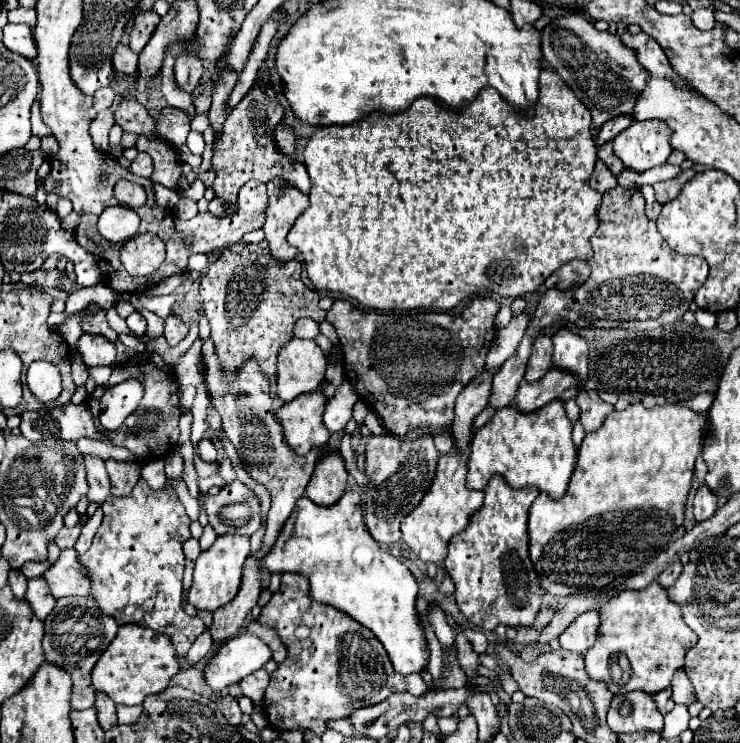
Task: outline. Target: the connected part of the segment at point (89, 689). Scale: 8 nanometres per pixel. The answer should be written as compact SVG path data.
M65 598L59 600L53 608L53 612L45 620L45 638L43 638L43 650L45 660L61 666L71 674L73 680L73 694L71 694L71 708L73 710L87 710L95 704L95 688L91 684L91 670L95 662L99 660L101 652L107 648L107 644L117 634L117 622L109 620L109 616L101 616L101 610L97 604L93 604L93 598Z

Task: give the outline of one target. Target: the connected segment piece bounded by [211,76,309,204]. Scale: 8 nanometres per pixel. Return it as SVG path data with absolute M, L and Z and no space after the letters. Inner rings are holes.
M263 76L255 80L253 88L241 98L241 102L229 112L223 130L213 140L211 166L217 176L213 182L213 192L225 204L237 204L239 188L247 180L259 180L267 184L275 177L284 178L293 188L309 194L309 174L301 162L277 150L274 141L274 128L283 120L283 106L271 86Z

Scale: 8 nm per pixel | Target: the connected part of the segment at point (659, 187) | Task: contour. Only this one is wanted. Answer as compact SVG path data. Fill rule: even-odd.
M691 168L691 170L683 170L679 176L671 178L671 180L665 180L665 182L655 182L653 188L655 188L655 198L659 204L667 204L669 200L677 198L681 188L685 186L685 182L689 182L697 172Z

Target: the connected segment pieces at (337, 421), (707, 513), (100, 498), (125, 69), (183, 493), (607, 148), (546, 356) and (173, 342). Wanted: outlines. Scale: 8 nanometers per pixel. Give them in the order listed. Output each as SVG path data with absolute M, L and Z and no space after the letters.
M345 382L341 388L337 388L335 396L325 406L325 414L323 414L325 428L329 432L341 432L345 428L345 424L351 420L353 404L357 400L359 400L359 394L355 392L355 388L349 382Z
M701 486L695 494L695 500L693 500L693 506L695 506L695 520L697 522L703 522L707 518L711 518L717 510L717 498L709 492L709 488Z
M85 456L85 464L89 472L87 500L95 504L103 504L111 496L111 480L105 470L105 462L99 456Z
M119 44L113 54L113 68L123 74L135 74L139 66L139 56L129 50L129 46Z
M169 478L169 480L167 480L167 484L171 484L171 486L175 488L175 492L177 492L177 496L179 496L179 500L181 500L181 504L185 506L185 510L187 510L189 518L191 518L191 520L197 520L201 510L199 510L197 500L189 494L189 490L187 490L187 486L185 486L183 478Z
M611 142L609 144L603 144L599 150L597 150L597 160L601 160L615 176L619 176L621 172L623 172L623 164L613 156L613 152L611 152L613 148L611 148Z
M541 334L533 344L533 352L525 370L527 382L535 382L545 376L545 372L551 368L551 354L553 354L553 342L549 336Z
M167 316L163 336L167 338L169 346L177 346L187 336L187 332L189 332L189 328L187 328L187 324L179 316Z

